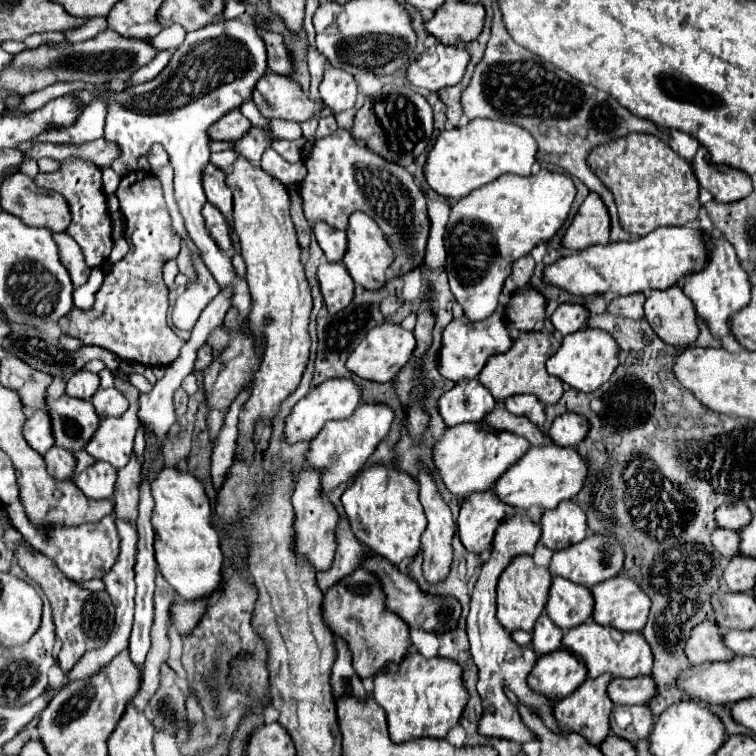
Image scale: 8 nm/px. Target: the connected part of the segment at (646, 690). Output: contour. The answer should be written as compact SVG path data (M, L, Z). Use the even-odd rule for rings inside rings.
M651 676L613 678L607 688L613 704L649 704L657 696L657 684Z

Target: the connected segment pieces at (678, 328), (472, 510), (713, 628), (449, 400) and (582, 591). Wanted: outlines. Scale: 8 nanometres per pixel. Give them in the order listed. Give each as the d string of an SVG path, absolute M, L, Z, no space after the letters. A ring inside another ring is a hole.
M679 286L653 290L645 302L645 318L653 332L669 346L687 348L699 336L693 302Z
M473 492L461 504L457 518L457 530L463 546L469 552L481 554L493 544L495 530L505 518L515 516L517 510L503 500L497 500L491 492Z
M705 620L697 624L685 646L685 654L693 666L709 660L733 660L735 654L725 646L721 628L715 620Z
M473 378L461 380L453 390L445 392L439 400L439 412L447 426L457 426L463 422L481 422L495 404L491 392L479 382L479 378Z
M553 578L547 614L561 630L569 630L587 622L593 614L593 604L593 594L583 584L575 584L565 578Z

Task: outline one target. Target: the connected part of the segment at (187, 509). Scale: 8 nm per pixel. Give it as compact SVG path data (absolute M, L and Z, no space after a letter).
M165 466L151 484L155 508L151 524L155 530L155 558L163 578L183 600L199 600L221 588L223 550L219 532L211 524L211 502L203 484L191 472Z

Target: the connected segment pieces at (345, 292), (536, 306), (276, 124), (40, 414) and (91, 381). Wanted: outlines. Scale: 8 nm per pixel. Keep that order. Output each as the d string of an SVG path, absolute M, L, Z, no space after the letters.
M323 260L317 270L317 280L319 280L321 294L323 294L329 314L337 314L353 300L355 282L341 262L331 264Z
M525 286L509 302L507 320L519 332L541 330L543 320L545 320L545 308L547 308L545 296L539 290L535 290L533 286Z
M271 120L271 130L275 136L283 140L297 140L301 138L301 126L297 122L286 120Z
M37 410L31 418L27 418L23 426L23 436L33 450L37 450L39 454L45 454L55 444L49 414L45 410Z
M79 370L67 380L67 394L81 400L91 400L91 396L99 390L99 376L89 370Z

